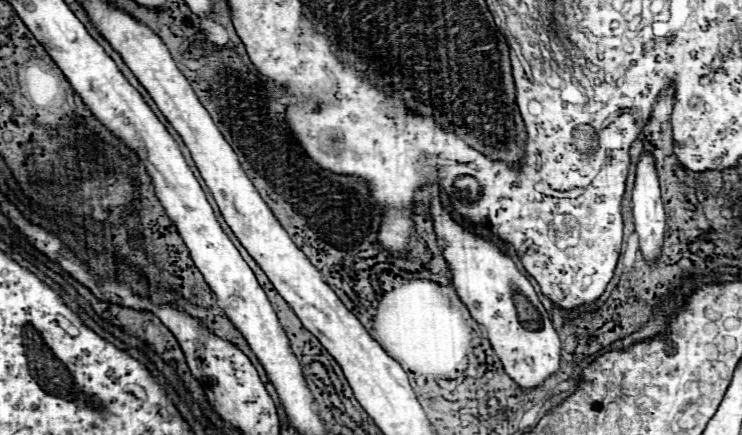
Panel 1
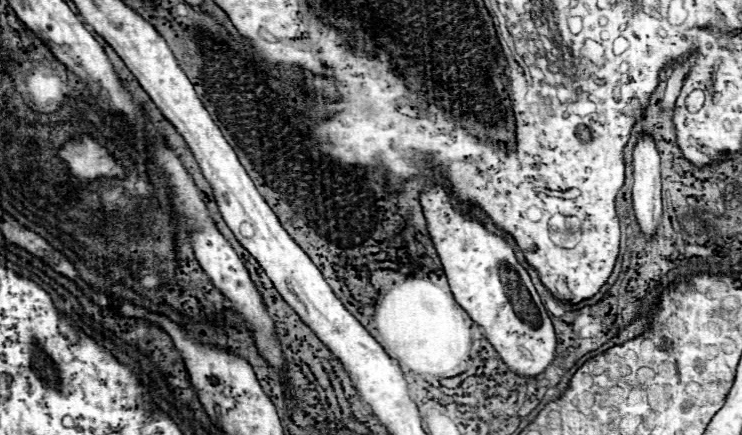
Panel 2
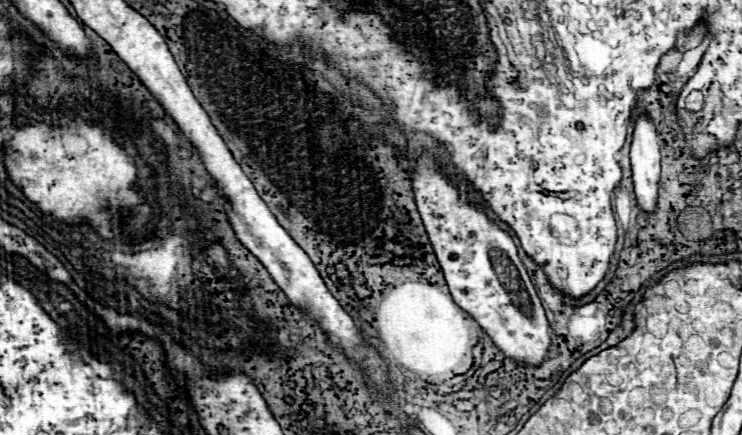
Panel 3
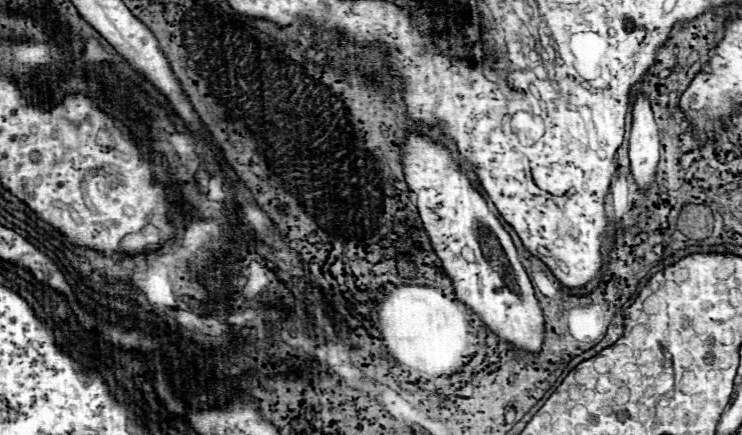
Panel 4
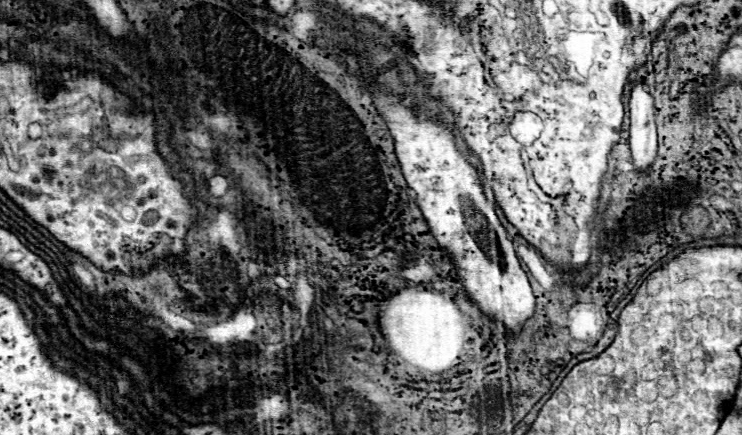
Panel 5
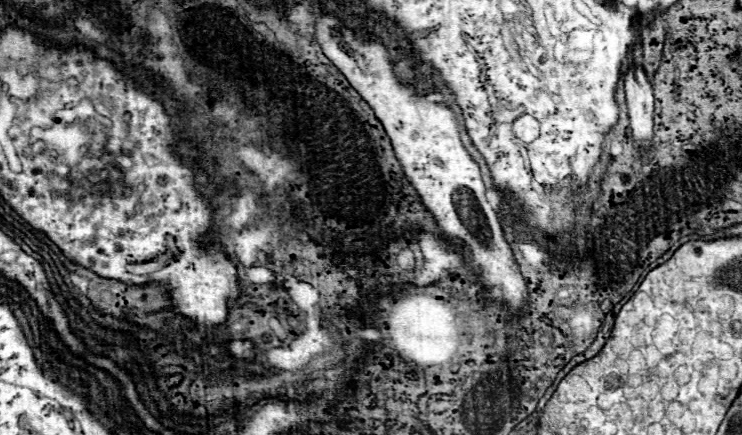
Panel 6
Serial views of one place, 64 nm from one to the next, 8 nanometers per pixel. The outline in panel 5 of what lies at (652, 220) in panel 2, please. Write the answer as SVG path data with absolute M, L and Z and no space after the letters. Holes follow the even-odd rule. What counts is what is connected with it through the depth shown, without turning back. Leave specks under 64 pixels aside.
M632 82L630 94L630 152L632 164L638 172L646 172L658 150L656 124L654 124L654 98L644 90L642 84Z

